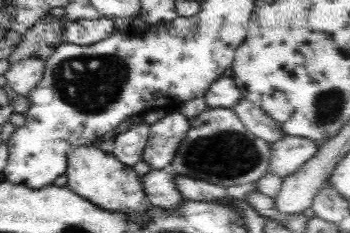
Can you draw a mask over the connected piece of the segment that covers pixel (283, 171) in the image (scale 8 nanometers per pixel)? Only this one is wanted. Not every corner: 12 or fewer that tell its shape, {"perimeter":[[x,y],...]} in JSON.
{"perimeter":[[288,135],[272,143],[268,169],[293,174],[317,150],[314,140]]}

